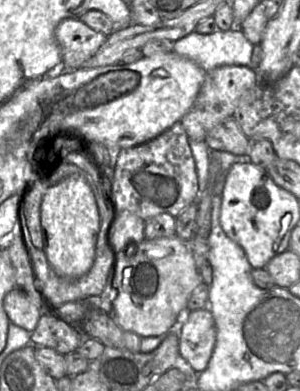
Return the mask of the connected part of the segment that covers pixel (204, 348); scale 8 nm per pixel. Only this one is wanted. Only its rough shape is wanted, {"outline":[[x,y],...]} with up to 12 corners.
{"outline":[[209,308],[186,312],[180,356],[199,374],[217,338]]}

